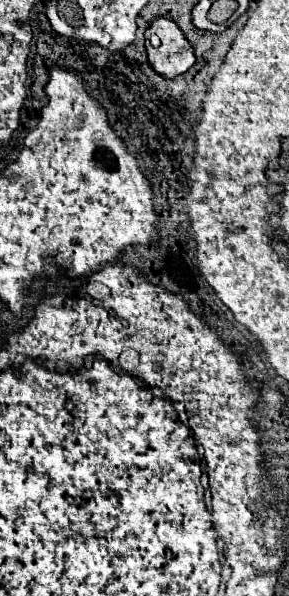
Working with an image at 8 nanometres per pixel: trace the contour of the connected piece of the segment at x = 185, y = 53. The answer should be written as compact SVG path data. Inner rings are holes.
M156 16L144 34L146 34L148 60L154 66L154 70L158 74L162 74L164 78L174 78L174 76L184 74L186 70L190 70L194 66L194 62L196 62L194 48L186 40L186 36L178 28L178 24L172 22L170 18ZM152 34L158 34L162 40L162 44L158 48L148 44Z

